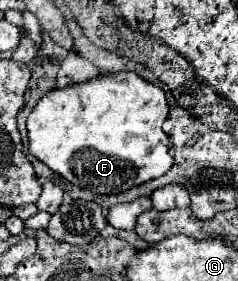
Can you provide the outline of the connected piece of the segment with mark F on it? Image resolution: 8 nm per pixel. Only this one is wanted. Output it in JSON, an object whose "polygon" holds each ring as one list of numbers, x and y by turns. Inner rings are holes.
{"polygon":[[100,73,90,81,52,89,38,101,28,115,30,153,82,189,98,195,122,193,172,167,168,135,162,131,168,109,166,93,138,73]]}

